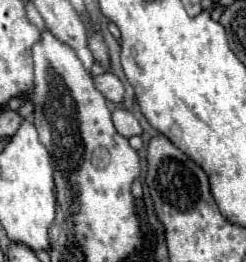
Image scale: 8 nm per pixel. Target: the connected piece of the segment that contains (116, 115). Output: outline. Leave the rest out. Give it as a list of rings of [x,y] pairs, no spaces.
[[[117,108],[113,112],[113,126],[125,138],[141,136],[141,132],[143,132],[141,126],[139,126],[139,122],[137,122],[137,118],[129,110],[123,110],[123,108]]]

